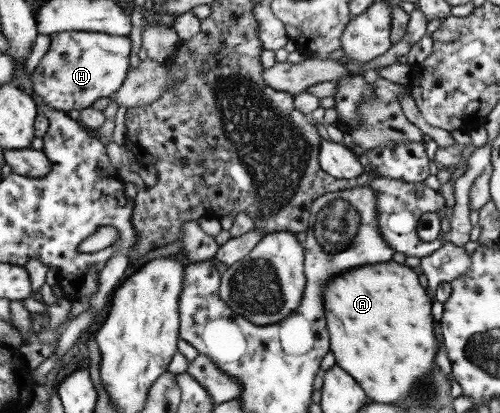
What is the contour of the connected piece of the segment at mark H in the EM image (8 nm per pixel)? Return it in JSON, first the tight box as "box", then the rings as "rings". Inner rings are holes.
{"box":[30,30,130,113],"rings":[[[66,30],[50,37],[50,45],[30,73],[32,90],[38,102],[52,110],[68,113],[69,110],[88,108],[97,98],[115,93],[128,71],[130,38],[110,34]]]}

